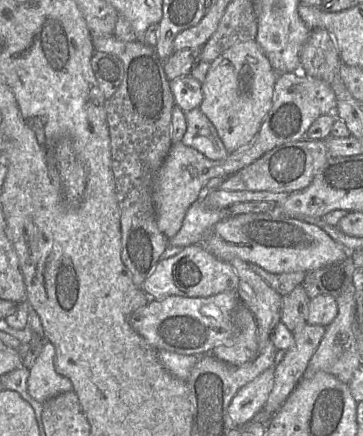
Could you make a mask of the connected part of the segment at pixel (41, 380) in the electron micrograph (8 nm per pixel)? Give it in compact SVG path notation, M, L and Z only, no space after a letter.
M45 341L36 363L29 369L28 392L42 404L59 394L73 390L72 382L55 371L54 359L55 347L51 342Z

